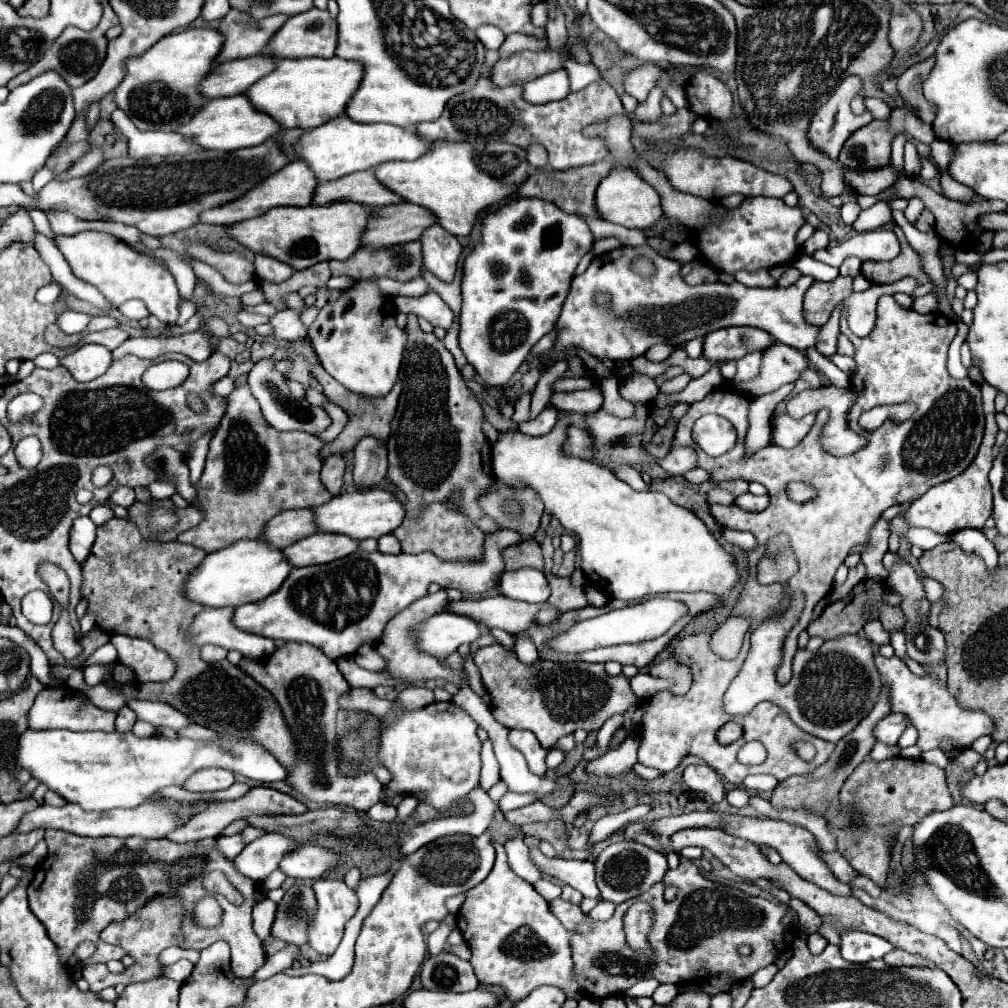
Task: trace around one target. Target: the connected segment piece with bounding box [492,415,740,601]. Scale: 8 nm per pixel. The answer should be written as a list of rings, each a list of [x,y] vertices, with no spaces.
[[[560,415],[556,427],[542,437],[530,437],[518,429],[502,433],[492,445],[492,467],[500,481],[514,487],[532,487],[542,497],[546,511],[568,531],[578,535],[582,541],[582,571],[598,585],[600,591],[604,591],[608,597],[630,601],[668,591],[708,591],[716,595],[728,595],[734,589],[740,577],[734,557],[724,551],[724,547],[692,511],[672,503],[664,493],[634,491],[606,467],[564,455],[564,427],[568,427],[568,419]]]

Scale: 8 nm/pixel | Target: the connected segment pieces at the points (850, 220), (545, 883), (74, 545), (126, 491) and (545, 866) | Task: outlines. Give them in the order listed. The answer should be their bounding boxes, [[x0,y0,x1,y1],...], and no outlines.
[[840,202,861,225],[534,879,562,901],[70,517,96,563],[110,487,136,507],[530,849,600,901]]

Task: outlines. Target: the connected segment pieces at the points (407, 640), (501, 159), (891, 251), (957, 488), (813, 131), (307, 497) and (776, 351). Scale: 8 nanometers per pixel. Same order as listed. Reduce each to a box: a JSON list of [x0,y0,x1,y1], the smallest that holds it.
[[378,591,466,685],[376,141,528,235],[812,229,900,267],[904,383,998,533],[806,75,872,161],[178,383,332,553],[738,343,808,397]]

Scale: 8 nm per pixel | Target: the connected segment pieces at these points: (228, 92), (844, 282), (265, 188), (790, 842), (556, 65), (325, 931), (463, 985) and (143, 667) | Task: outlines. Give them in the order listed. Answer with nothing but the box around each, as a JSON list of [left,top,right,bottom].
[[200,53,276,99],[804,275,852,327],[202,161,318,225],[724,815,852,895],[492,51,564,87],[308,879,358,955],[420,953,480,991],[112,635,176,681]]

